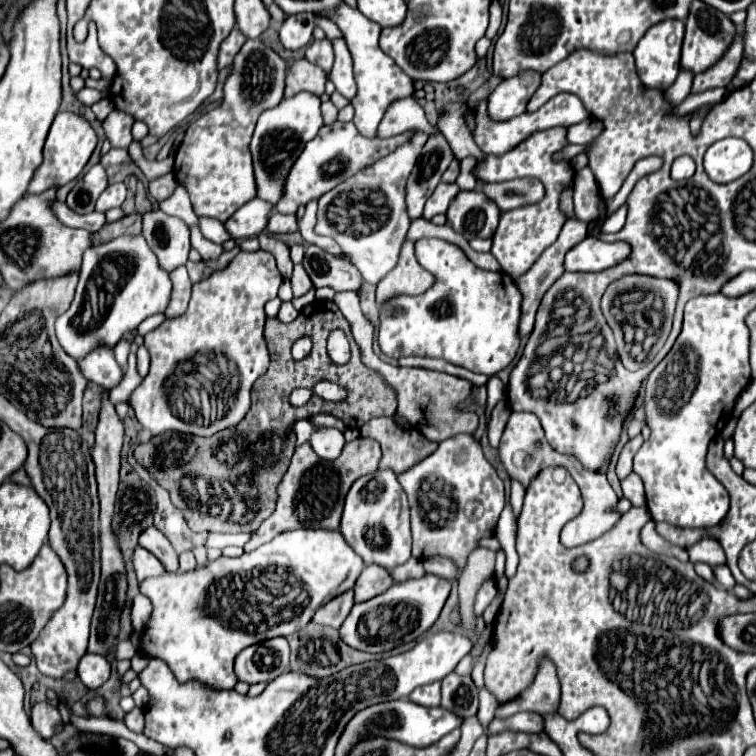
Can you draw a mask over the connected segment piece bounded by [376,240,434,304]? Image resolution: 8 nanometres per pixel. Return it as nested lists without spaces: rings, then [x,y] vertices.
[[[404,240],[398,264],[378,282],[376,302],[382,304],[394,294],[424,294],[434,284],[434,278],[424,270],[414,256],[414,242]]]

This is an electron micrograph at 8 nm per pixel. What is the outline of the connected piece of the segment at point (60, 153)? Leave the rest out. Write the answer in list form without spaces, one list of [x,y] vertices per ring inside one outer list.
[[[58,112],[54,122],[52,122],[52,128],[48,132],[48,138],[46,138],[44,162],[42,162],[40,170],[36,170],[36,176],[30,182],[27,193],[44,192],[50,186],[64,186],[70,180],[74,180],[84,170],[84,166],[86,166],[90,154],[94,152],[96,144],[98,144],[98,136],[86,118],[82,118],[74,112]]]

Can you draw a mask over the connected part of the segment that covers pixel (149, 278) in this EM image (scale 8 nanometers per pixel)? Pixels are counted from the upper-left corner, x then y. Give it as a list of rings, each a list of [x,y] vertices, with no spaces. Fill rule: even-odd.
[[[122,234],[106,244],[92,246],[84,252],[72,306],[56,320],[58,342],[76,360],[84,358],[100,340],[116,346],[116,342],[126,332],[138,328],[144,318],[166,310],[170,290],[170,276],[160,268],[156,254],[142,234]]]

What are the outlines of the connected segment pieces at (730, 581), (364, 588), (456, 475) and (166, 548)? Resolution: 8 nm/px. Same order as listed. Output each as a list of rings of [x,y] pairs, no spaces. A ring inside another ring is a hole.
[[[722,564],[722,566],[714,566],[714,578],[716,578],[716,584],[722,586],[724,590],[732,590],[734,584],[736,584],[736,580],[732,578],[730,568],[728,568],[726,564]]]
[[[366,566],[354,586],[354,602],[366,602],[366,600],[386,592],[392,584],[394,582],[392,582],[388,570],[380,568],[380,566]]]
[[[456,434],[454,438],[446,438],[438,444],[436,452],[432,452],[428,458],[418,462],[410,470],[402,472],[398,476],[398,482],[406,490],[410,508],[412,508],[412,538],[414,538],[412,556],[414,558],[426,558],[426,556],[450,558],[458,568],[458,572],[454,576],[454,580],[458,580],[466,566],[470,552],[474,548],[478,548],[478,542],[482,538],[494,536],[496,522],[506,504],[504,484],[502,484],[500,476],[496,474],[496,470],[490,466],[490,462],[484,458],[480,442],[470,434]],[[430,476],[446,482],[452,488],[452,500],[456,502],[456,512],[452,518],[448,518],[448,522],[444,526],[430,526],[424,520],[424,514],[420,510],[418,492],[420,492],[422,482]]]
[[[154,526],[146,528],[146,530],[140,534],[138,544],[140,544],[142,548],[150,550],[150,552],[162,562],[162,566],[166,568],[166,572],[176,572],[176,570],[178,570],[178,554],[176,554],[174,548],[170,546],[168,538],[166,538],[160,530],[156,530]]]

